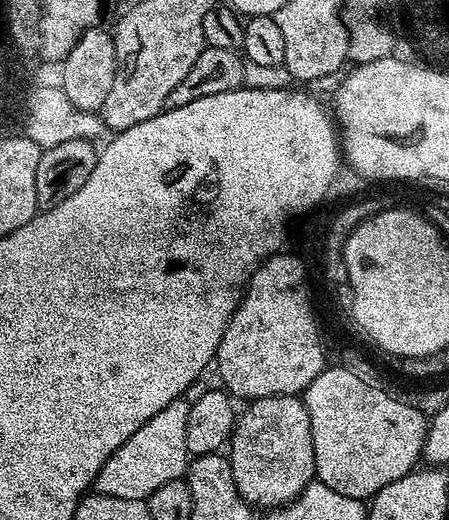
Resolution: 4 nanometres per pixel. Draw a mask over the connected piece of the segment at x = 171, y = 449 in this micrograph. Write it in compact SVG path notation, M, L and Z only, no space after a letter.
M176 401L153 418L121 449L111 455L111 460L103 466L103 471L95 481L93 487L100 496L112 495L118 499L146 500L161 485L165 485L174 479L184 478L189 467L189 452L187 449L187 429L191 417L191 408L186 402Z

